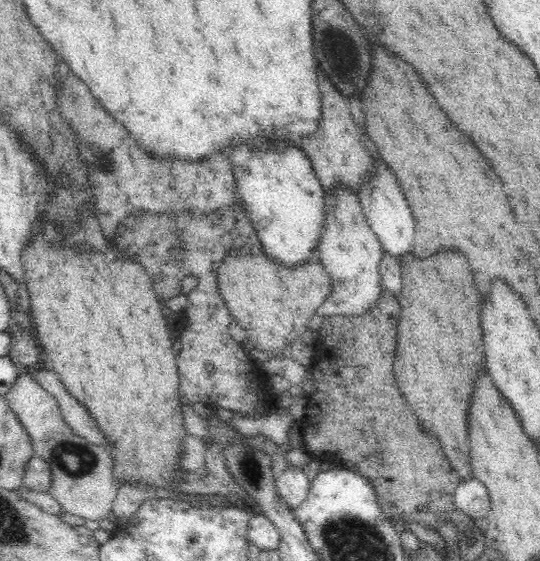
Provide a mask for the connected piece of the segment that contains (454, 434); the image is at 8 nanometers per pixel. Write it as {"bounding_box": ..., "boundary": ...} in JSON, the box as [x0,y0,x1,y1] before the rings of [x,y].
{"bounding_box":[394,250,485,480],"boundary":[[[441,250],[423,260],[415,258],[411,253],[405,253],[398,261],[403,274],[403,287],[397,299],[401,306],[401,316],[396,328],[394,377],[406,404],[411,405],[423,429],[439,439],[441,449],[453,469],[457,471],[460,480],[467,479],[473,477],[468,443],[468,406],[474,380],[485,368],[479,294],[473,288],[473,276],[467,266],[467,258],[457,250]]]}

